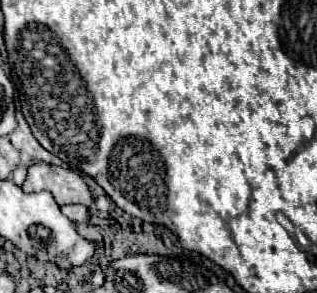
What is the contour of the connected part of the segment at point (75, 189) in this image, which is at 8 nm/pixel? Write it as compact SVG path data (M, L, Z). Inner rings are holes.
M34 164L28 168L28 178L22 186L24 192L40 192L50 190L54 200L62 204L82 204L90 208L94 204L94 196L86 184L86 180L70 168L50 166L50 164Z

